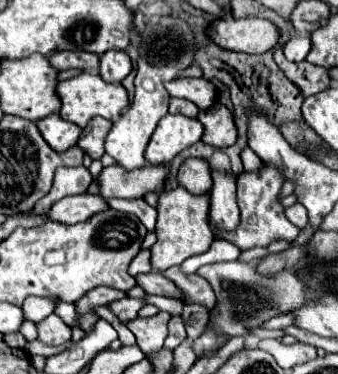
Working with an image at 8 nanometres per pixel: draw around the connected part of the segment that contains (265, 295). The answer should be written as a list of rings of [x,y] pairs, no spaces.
[[[240,261],[200,267],[200,277],[204,277],[212,285],[212,289],[218,297],[216,307],[218,307],[220,315],[210,325],[220,329],[226,335],[232,335],[232,337],[244,335],[246,329],[258,327],[264,319],[290,311],[290,309],[302,305],[306,299],[306,291],[302,287],[300,279],[296,279],[294,271],[286,269],[286,271],[280,271],[276,277],[262,277],[254,269],[256,269],[254,263],[240,263]]]

